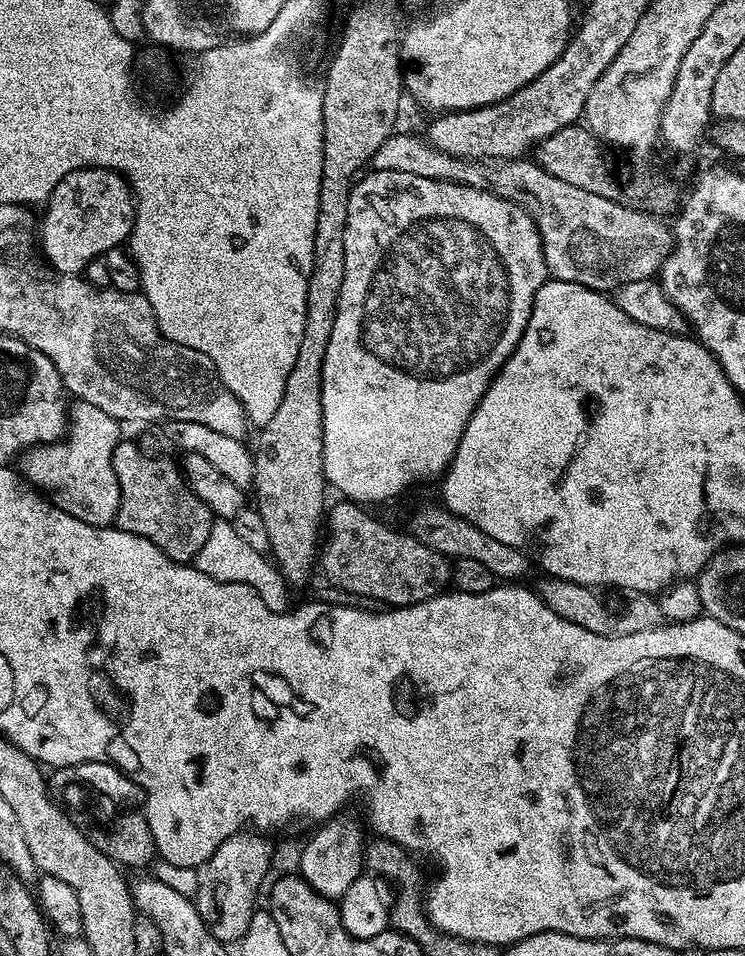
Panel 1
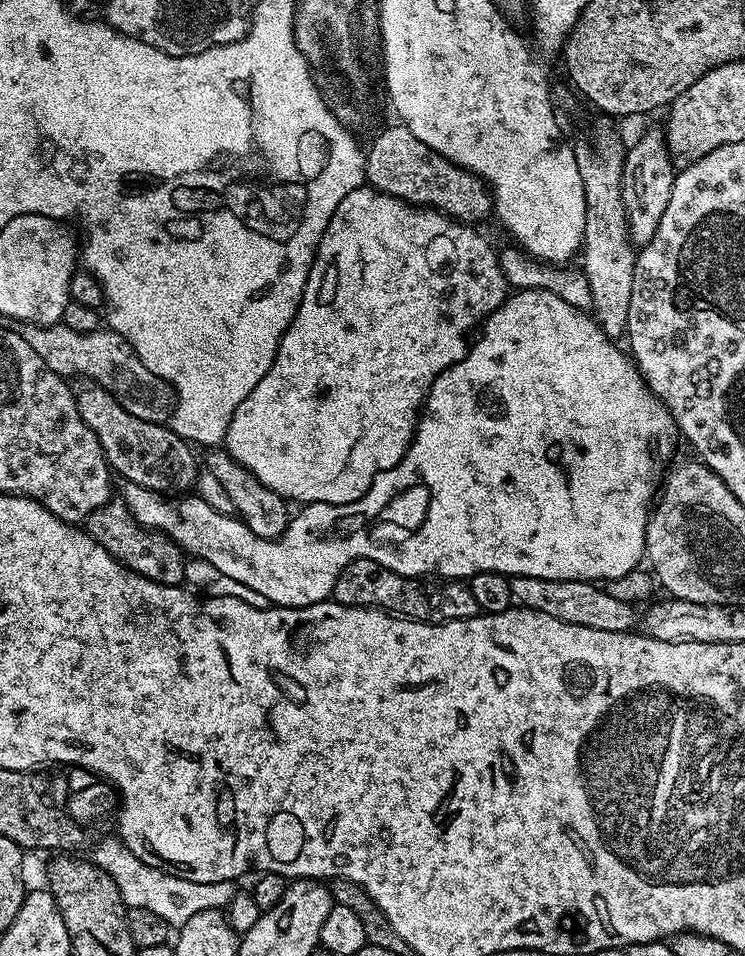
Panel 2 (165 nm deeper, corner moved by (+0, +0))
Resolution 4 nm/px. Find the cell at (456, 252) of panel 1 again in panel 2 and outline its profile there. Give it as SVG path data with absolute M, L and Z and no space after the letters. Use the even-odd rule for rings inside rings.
M358 186L354 190L350 190L346 194L346 198L342 198L338 202L338 206L333 208L330 222L324 230L324 236L316 245L316 256L312 259L311 264L308 265L306 286L300 289L300 305L298 306L298 310L292 313L292 321L290 322L290 326L285 328L282 334L282 342L276 346L275 358L269 363L266 374L261 376L259 382L252 386L250 394L246 394L246 398L236 407L234 414L230 418L228 433L225 434L222 441L223 447L229 455L236 459L241 466L248 468L249 471L256 476L258 482L264 483L274 494L280 495L281 498L287 502L297 500L297 505L300 506L306 504L349 504L358 498L362 498L366 494L366 490L370 490L370 486L374 482L376 475L378 475L379 472L385 472L393 468L406 454L408 445L412 442L412 435L416 432L416 421L421 415L424 407L424 399L428 397L428 391L432 389L432 383L434 383L451 364L456 364L461 360L462 354L468 351L470 347L468 331L470 331L472 327L473 331L477 326L483 324L484 321L488 319L490 313L494 310L498 310L504 305L505 300L507 300L510 295L510 285L508 281L504 279L504 275L500 269L500 257L497 249L495 247L492 249L491 246L488 245L487 238L479 236L476 231L477 229L475 227L461 224L459 220L454 220L452 217L436 211L434 208L407 204L405 200L387 196L384 192L378 192L371 186Z

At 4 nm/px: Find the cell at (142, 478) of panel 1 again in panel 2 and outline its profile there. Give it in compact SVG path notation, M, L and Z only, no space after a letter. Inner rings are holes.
M113 498L107 504L94 510L83 521L82 527L94 538L114 559L120 560L130 570L142 574L159 584L180 586L184 584L185 553L178 545L161 532L154 532L137 522L130 514L128 505L123 499Z

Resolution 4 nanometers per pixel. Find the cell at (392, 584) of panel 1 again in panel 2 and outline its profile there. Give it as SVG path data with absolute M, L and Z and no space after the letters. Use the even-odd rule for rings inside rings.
M352 560L340 571L331 599L351 608L387 610L405 620L422 620L425 624L446 624L481 615L474 594L462 580L443 578L413 578L403 576L373 560Z

